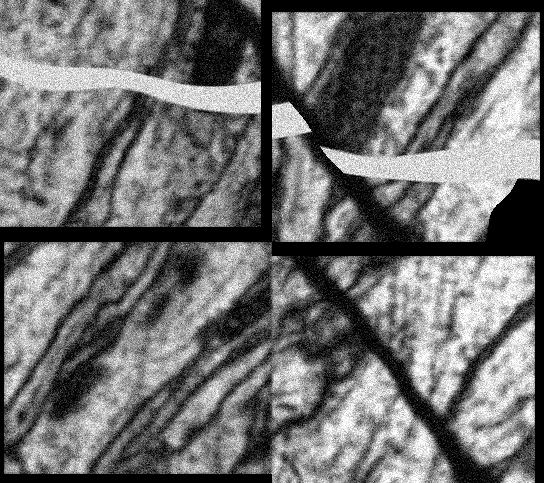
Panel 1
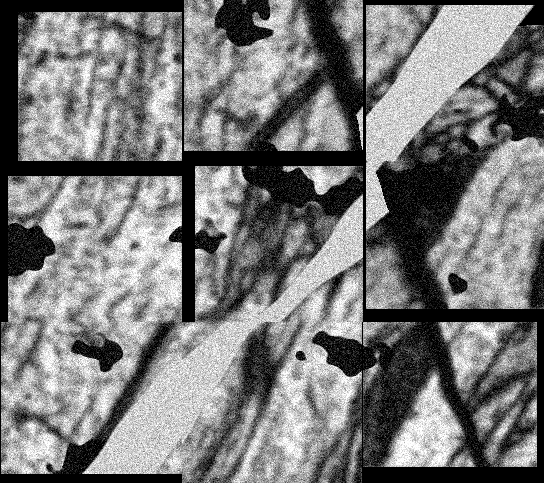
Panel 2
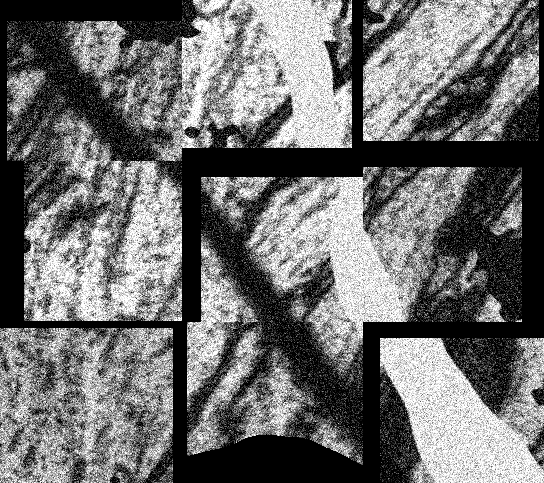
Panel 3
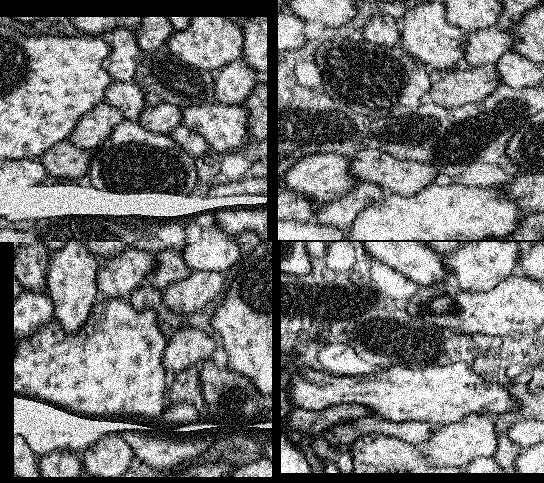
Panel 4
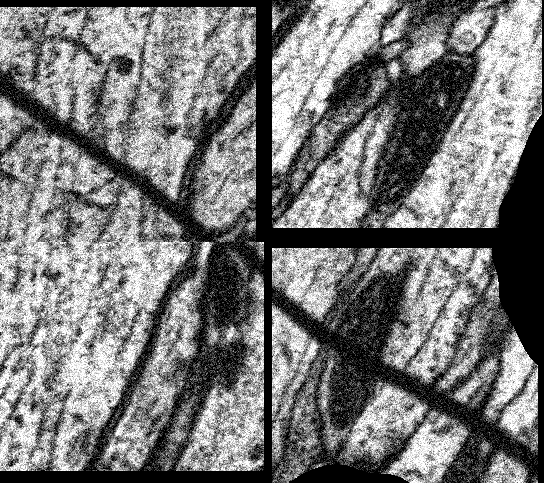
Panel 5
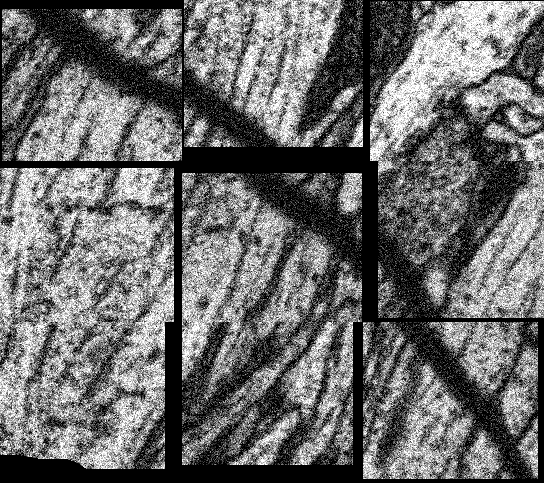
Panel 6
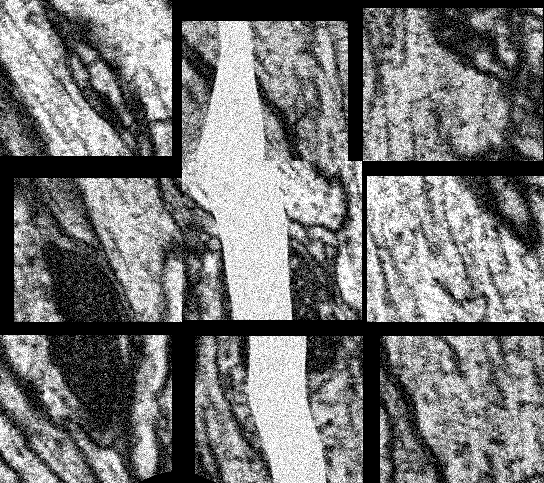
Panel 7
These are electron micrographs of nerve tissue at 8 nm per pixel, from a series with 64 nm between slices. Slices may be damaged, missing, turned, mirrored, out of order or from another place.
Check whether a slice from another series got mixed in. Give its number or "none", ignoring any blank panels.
4

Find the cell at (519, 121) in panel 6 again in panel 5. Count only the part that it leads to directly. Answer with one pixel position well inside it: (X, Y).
(467, 36)

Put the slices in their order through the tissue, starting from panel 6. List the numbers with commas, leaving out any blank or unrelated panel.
6, 2, 5, 3, 7, 1

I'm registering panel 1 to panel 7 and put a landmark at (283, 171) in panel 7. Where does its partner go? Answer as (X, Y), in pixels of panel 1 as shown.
(487, 436)

